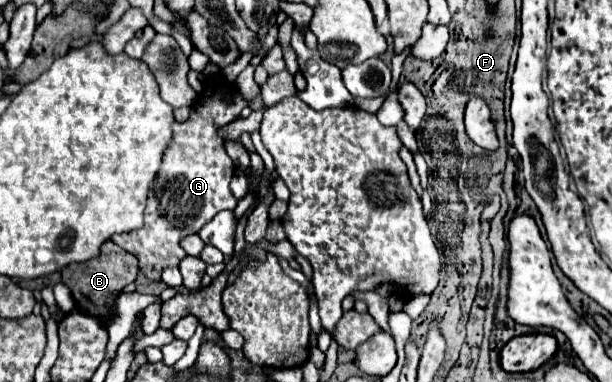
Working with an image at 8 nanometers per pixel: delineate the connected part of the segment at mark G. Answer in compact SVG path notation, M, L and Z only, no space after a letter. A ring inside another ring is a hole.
M221 76L207 80L199 104L191 110L191 118L173 126L173 142L165 150L161 170L149 190L143 228L127 234L115 234L111 238L117 246L131 252L139 260L139 270L149 282L161 282L165 268L179 266L181 238L197 234L201 226L211 222L211 218L215 218L221 210L237 206L237 198L229 190L235 166L223 148L223 140L217 136L217 128L233 122L245 106L247 100L241 98L233 84ZM225 92L233 96L233 104L223 102Z

